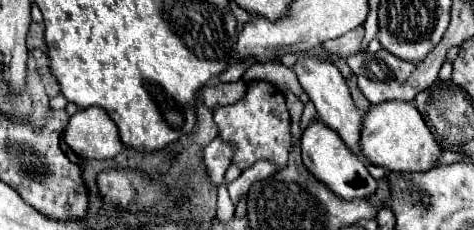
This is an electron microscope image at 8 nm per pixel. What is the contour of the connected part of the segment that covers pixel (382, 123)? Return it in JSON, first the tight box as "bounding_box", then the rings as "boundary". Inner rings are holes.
{"bounding_box":[361,101,441,173],"boundary":[[[383,101],[381,105],[373,105],[365,115],[361,131],[361,153],[375,165],[381,165],[389,171],[421,173],[439,165],[441,151],[441,145],[435,141],[413,103]]]}

